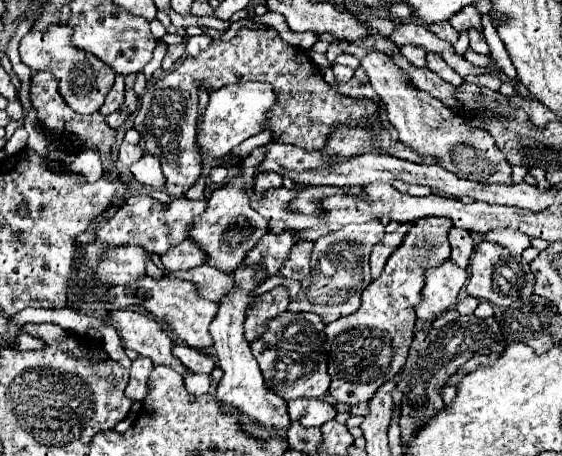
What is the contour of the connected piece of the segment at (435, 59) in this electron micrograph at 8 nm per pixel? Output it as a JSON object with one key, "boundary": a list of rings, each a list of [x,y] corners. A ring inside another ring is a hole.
{"boundary":[[[428,52],[428,56],[426,56],[426,66],[428,66],[428,70],[432,70],[432,72],[436,72],[440,78],[444,78],[446,82],[450,82],[452,86],[460,86],[464,80],[462,80],[462,76],[460,74],[456,74],[448,64],[446,64],[446,60],[440,56],[440,54],[434,54],[434,52]]]}

